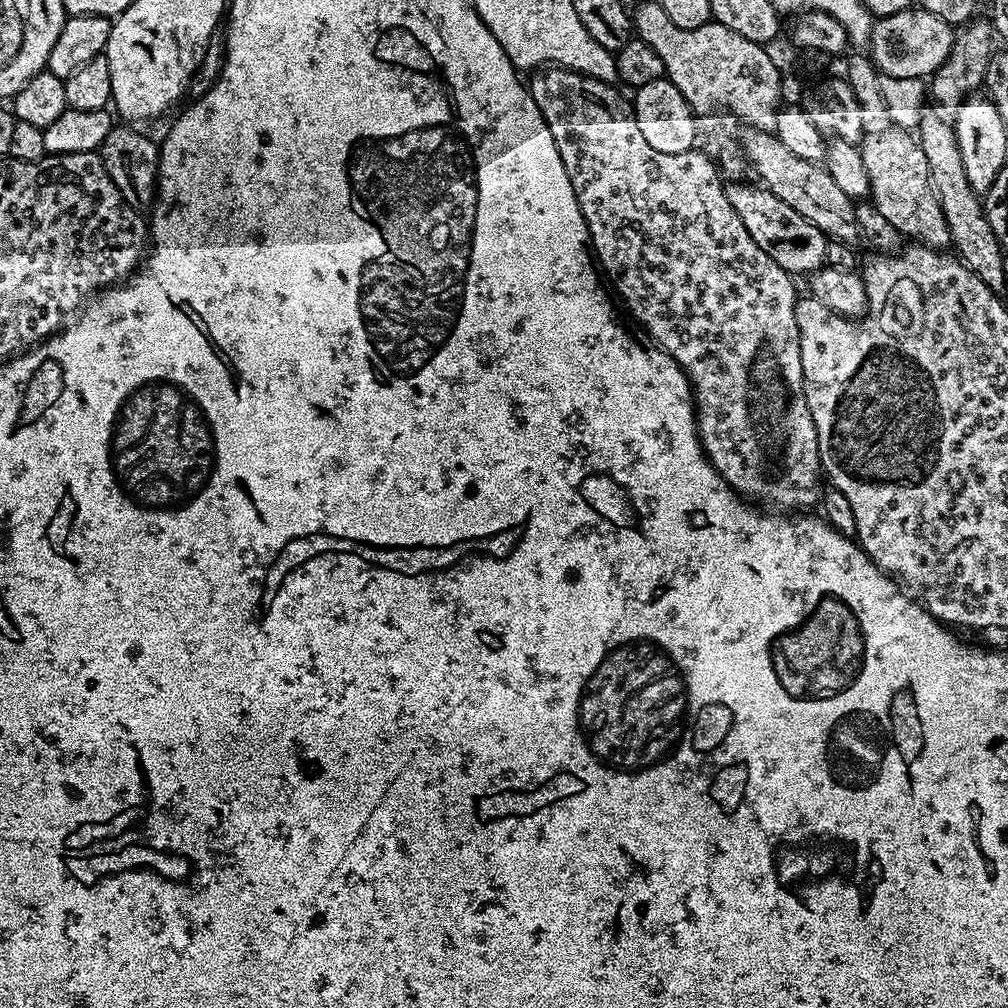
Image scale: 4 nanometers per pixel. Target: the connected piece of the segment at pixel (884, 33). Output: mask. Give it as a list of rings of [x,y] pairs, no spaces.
[[[911,6],[901,13],[877,19],[872,25],[872,36],[868,39],[866,48],[877,72],[890,78],[918,80],[931,77],[938,70],[938,66],[946,62],[952,49],[953,35],[953,25],[938,18],[938,14],[930,14],[926,10]]]

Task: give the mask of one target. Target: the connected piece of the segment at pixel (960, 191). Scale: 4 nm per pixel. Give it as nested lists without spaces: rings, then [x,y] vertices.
[[[928,106],[920,113],[918,139],[922,146],[922,154],[926,154],[928,169],[932,175],[932,188],[936,192],[938,202],[942,206],[942,214],[946,218],[946,226],[952,235],[952,244],[978,279],[986,282],[991,292],[1003,293],[1006,283],[1003,280],[1003,258],[1005,249],[994,238],[994,230],[990,230],[990,222],[986,222],[981,193],[974,190],[970,178],[966,178],[966,166],[962,158],[962,150],[956,141],[956,129],[935,112],[935,107]]]

